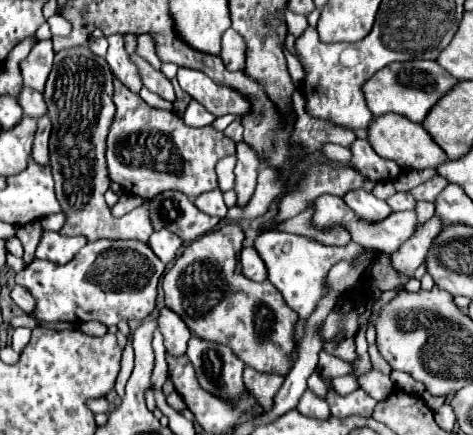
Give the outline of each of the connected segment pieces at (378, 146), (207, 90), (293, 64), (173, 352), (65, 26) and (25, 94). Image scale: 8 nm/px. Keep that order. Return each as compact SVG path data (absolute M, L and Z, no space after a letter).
M386 114L386 116L376 116L370 126L368 126L368 142L374 148L374 152L378 152L378 156L382 158L390 158L396 164L400 164L400 168L408 168L408 170L422 170L422 168L436 168L438 164L446 162L446 154L440 150L438 144L434 144L434 140L430 138L430 134L422 128L422 124L414 124L410 120L406 120L404 116L398 114Z
M178 68L178 82L184 92L188 92L214 116L234 114L242 118L246 112L250 112L250 100L246 100L242 92L216 84L200 70Z
M284 48L284 55L286 56L287 66L292 77L292 81L296 87L300 87L305 75L304 69L299 60L295 56L290 54L286 48Z
M164 308L160 312L158 324L160 324L160 332L164 336L166 352L170 356L184 356L186 354L186 344L190 340L190 330L182 322L182 318L176 312Z
M58 14L47 19L53 36L68 36L72 30L71 24Z
M22 88L20 96L18 96L18 104L22 106L26 116L32 118L40 118L42 114L46 114L46 104L42 100L40 92L34 92L32 88Z

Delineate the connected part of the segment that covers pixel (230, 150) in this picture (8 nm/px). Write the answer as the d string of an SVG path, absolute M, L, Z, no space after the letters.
M114 80L114 104L116 104L116 116L106 140L108 176L112 182L118 182L124 190L130 190L132 194L142 198L154 198L158 192L164 190L180 190L188 198L196 198L218 186L216 164L218 160L236 154L236 142L226 138L214 126L204 126L204 128L186 126L174 112L156 110L148 106L138 94L132 94L118 80Z

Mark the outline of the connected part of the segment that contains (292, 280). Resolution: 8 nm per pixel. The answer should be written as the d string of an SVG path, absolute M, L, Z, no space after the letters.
M276 228L262 230L254 240L254 250L266 264L268 280L282 292L286 304L304 320L314 310L316 302L324 292L324 276L338 260L352 260L362 254L362 246L348 242L346 246L326 246L306 236L296 236L288 232L280 232Z

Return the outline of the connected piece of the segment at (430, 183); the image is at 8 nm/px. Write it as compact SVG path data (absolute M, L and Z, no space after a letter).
M432 176L430 180L426 180L424 184L416 186L410 190L410 194L416 198L416 200L428 200L428 202L434 202L436 196L442 192L442 188L446 186L448 182L442 178L442 176Z

